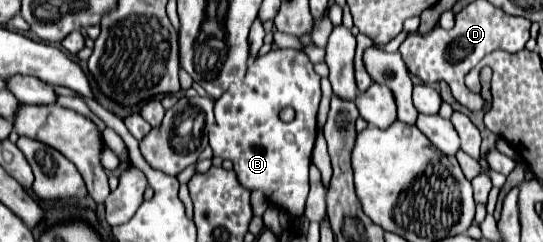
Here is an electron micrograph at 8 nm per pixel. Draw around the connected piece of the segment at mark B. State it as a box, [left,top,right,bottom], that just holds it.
[209,49,319,219]

